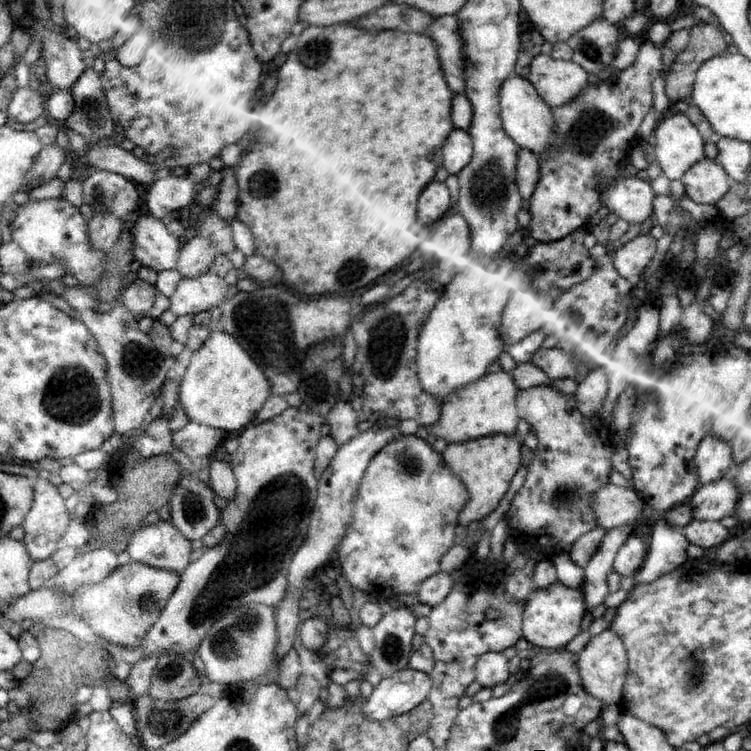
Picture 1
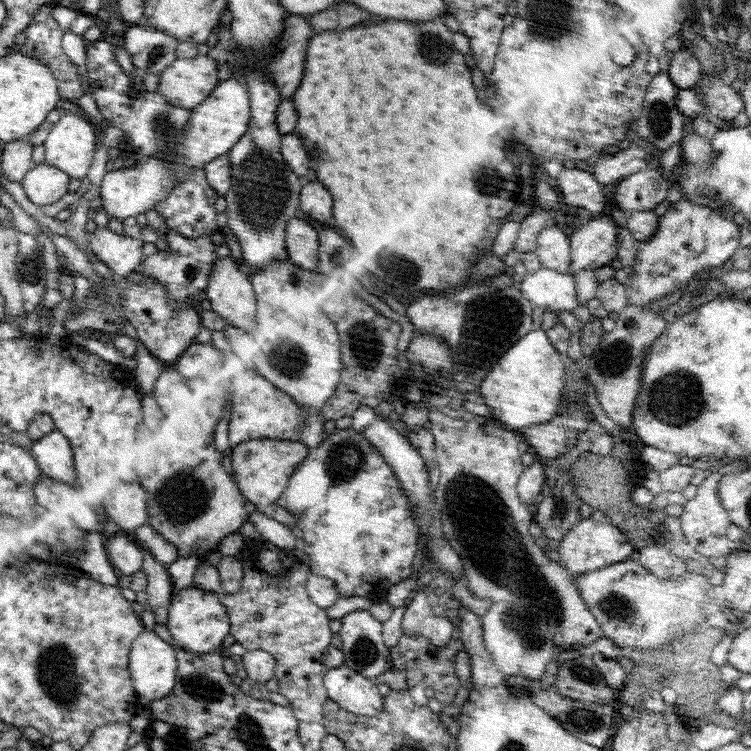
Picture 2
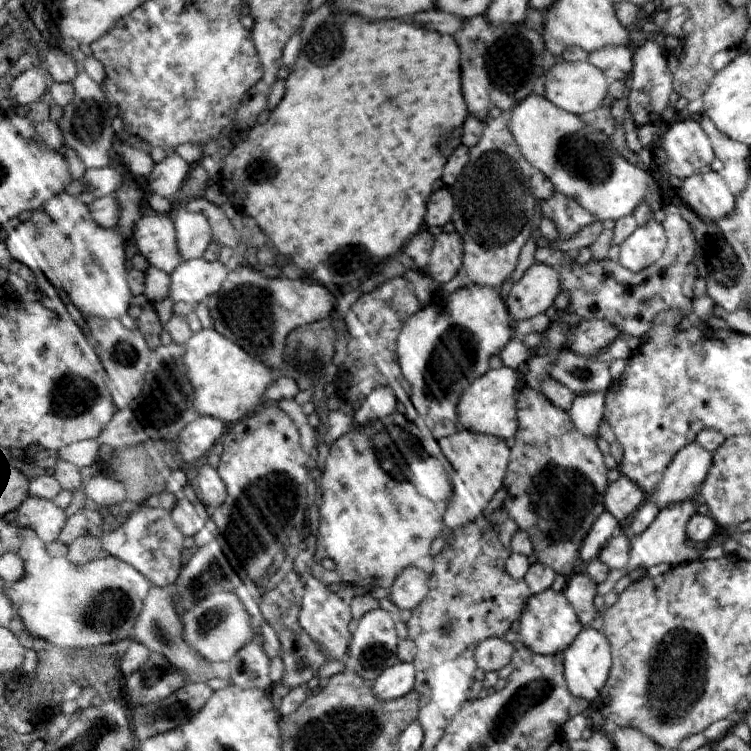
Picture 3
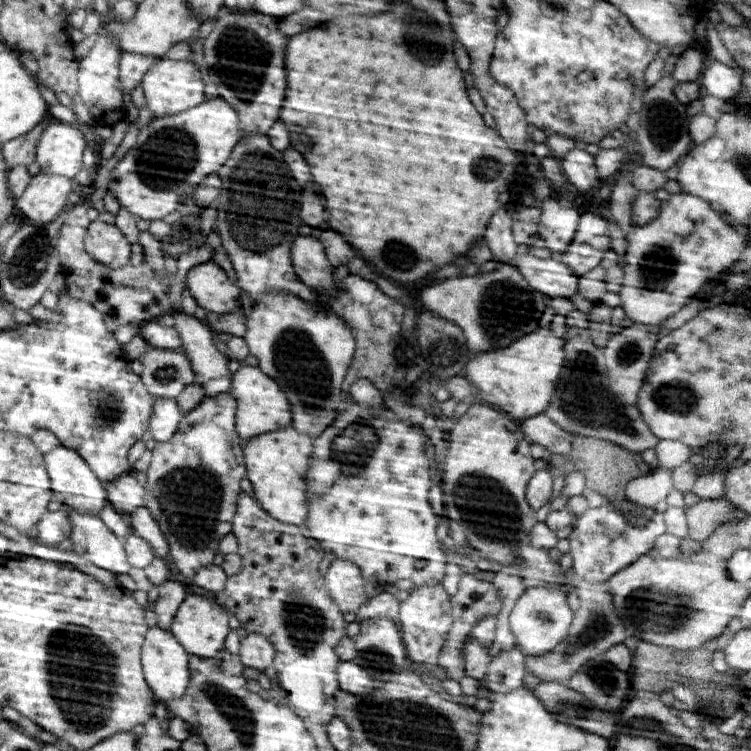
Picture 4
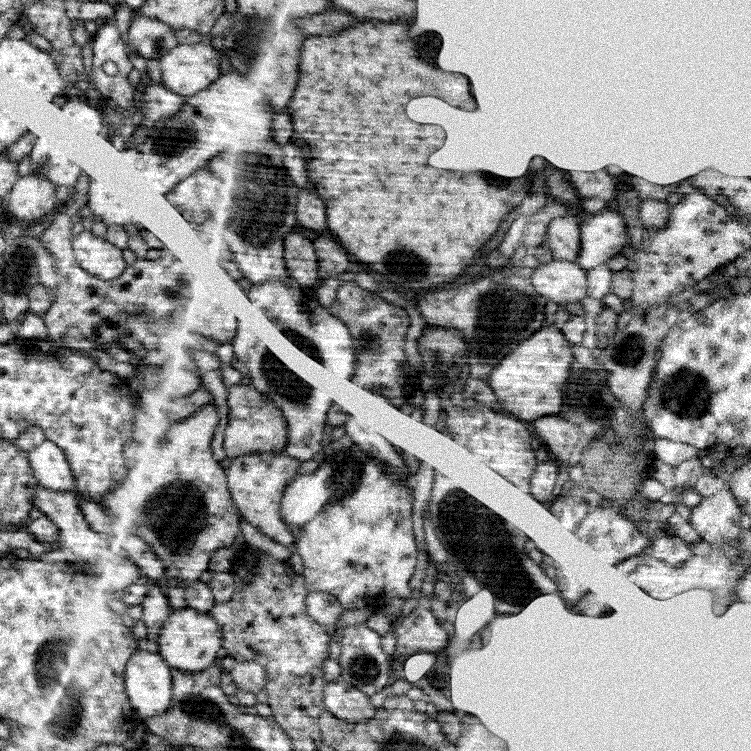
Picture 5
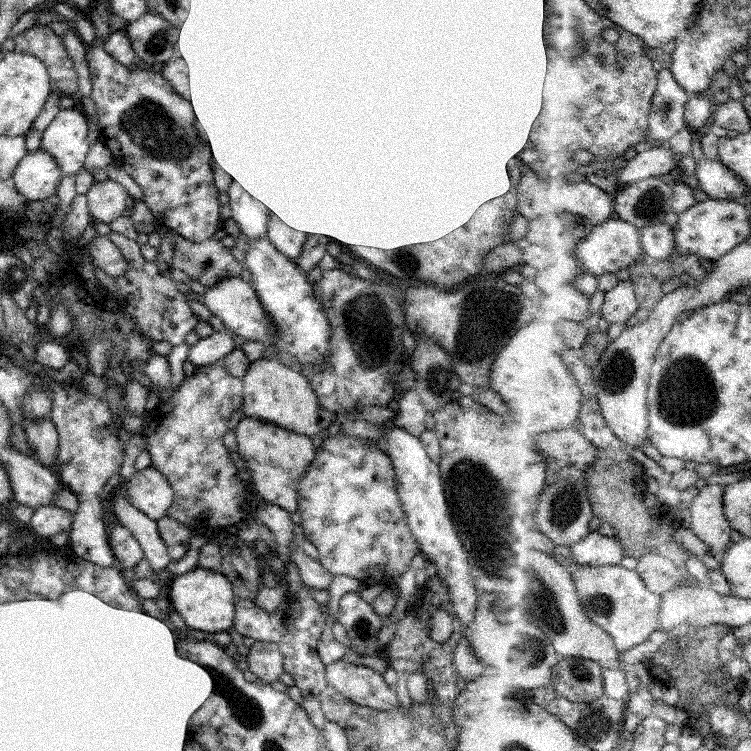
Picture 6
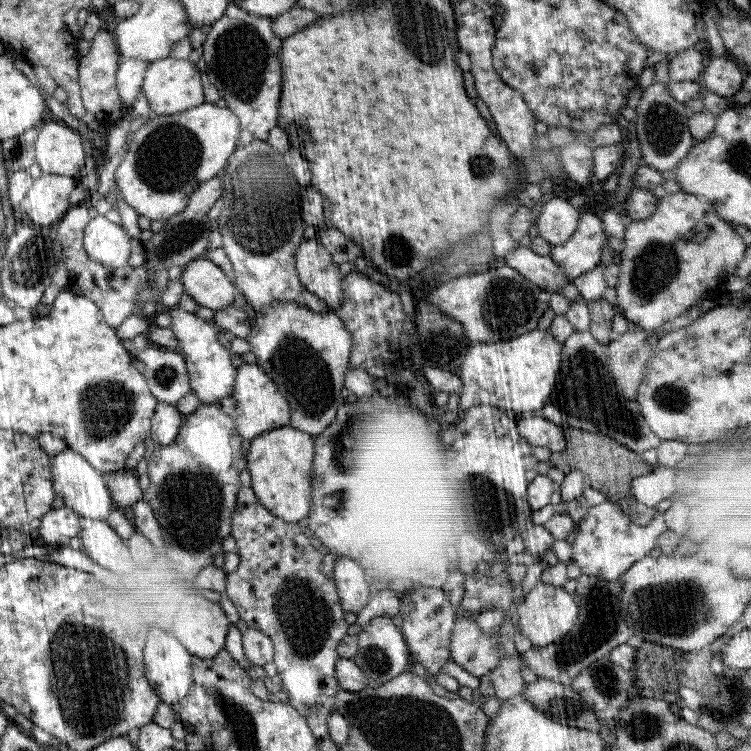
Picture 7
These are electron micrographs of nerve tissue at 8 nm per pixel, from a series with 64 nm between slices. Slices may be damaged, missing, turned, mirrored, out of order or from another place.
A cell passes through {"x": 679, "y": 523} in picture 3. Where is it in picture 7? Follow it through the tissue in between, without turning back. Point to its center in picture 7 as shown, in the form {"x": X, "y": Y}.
{"x": 101, "y": 545}

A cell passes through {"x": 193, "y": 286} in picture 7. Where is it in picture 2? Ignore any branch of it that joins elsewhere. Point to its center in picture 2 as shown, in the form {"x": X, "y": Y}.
{"x": 230, "y": 296}

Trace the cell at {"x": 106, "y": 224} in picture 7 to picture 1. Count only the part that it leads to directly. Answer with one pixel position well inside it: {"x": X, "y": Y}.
{"x": 631, "y": 260}

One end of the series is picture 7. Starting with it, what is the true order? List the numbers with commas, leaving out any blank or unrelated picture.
7, 4, 3, 5, 2, 1, 6

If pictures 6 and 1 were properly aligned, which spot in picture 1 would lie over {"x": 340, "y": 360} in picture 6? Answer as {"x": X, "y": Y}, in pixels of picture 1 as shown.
{"x": 416, "y": 372}

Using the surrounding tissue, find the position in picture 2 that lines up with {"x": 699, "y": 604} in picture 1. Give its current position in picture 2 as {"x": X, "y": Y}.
{"x": 51, "y": 604}

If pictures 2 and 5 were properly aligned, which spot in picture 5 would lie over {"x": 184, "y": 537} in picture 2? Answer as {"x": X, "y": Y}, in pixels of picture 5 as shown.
{"x": 178, "y": 553}

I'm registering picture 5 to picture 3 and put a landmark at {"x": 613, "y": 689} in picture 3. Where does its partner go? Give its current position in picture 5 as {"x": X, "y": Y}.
{"x": 124, "y": 710}

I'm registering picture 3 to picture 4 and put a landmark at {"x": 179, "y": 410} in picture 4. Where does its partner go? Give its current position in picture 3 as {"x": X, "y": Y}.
{"x": 571, "y": 410}

